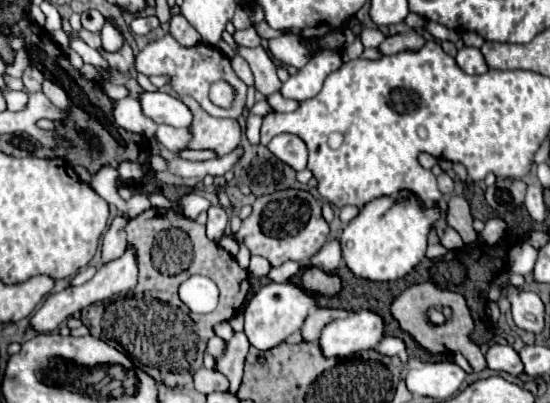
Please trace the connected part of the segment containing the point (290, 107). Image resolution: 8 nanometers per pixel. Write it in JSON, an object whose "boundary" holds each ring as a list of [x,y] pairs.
{"boundary":[[[280,92],[268,96],[267,100],[273,110],[277,112],[292,112],[299,106],[297,101],[285,99]]]}

